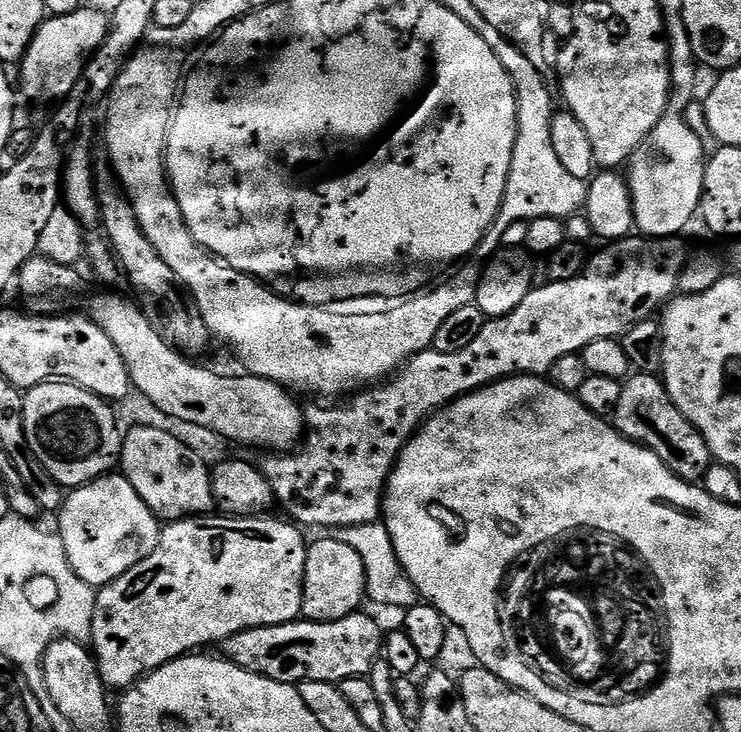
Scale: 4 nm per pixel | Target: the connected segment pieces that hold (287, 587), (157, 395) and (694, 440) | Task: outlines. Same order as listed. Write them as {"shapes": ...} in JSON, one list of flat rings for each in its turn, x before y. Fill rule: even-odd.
{"shapes":[[[205,514,203,516,190,516,186,520,174,520,165,523,160,529,158,546,146,558,142,558,126,574,122,574,112,584,105,584,96,594,96,609,90,637,90,648,96,657,96,665,100,667,100,676,109,689,127,690,140,679,148,675,155,668,177,660,179,656,204,650,207,644,219,645,226,638,238,634,242,630,261,628,262,626,278,626,288,624,297,619,302,613,302,594,304,593,304,571,306,570,306,554,309,541,299,527,291,519,275,520,275,515,262,516,226,516,223,514]],[[100,292,92,300,90,319,118,346,135,391,140,391,162,415,205,428,244,448,269,448,272,454,287,454,301,443,306,414,289,389,261,376,223,376,212,368,203,368,196,364,200,362,170,347,148,313,132,300,116,292]],[[632,374,623,381,622,398,618,398,618,406,614,413,614,427,636,444,643,444,674,474,684,480,703,481,706,470,714,462,712,452,706,446,706,438,693,424,674,406,670,394,664,388,664,381,656,374]]]}

